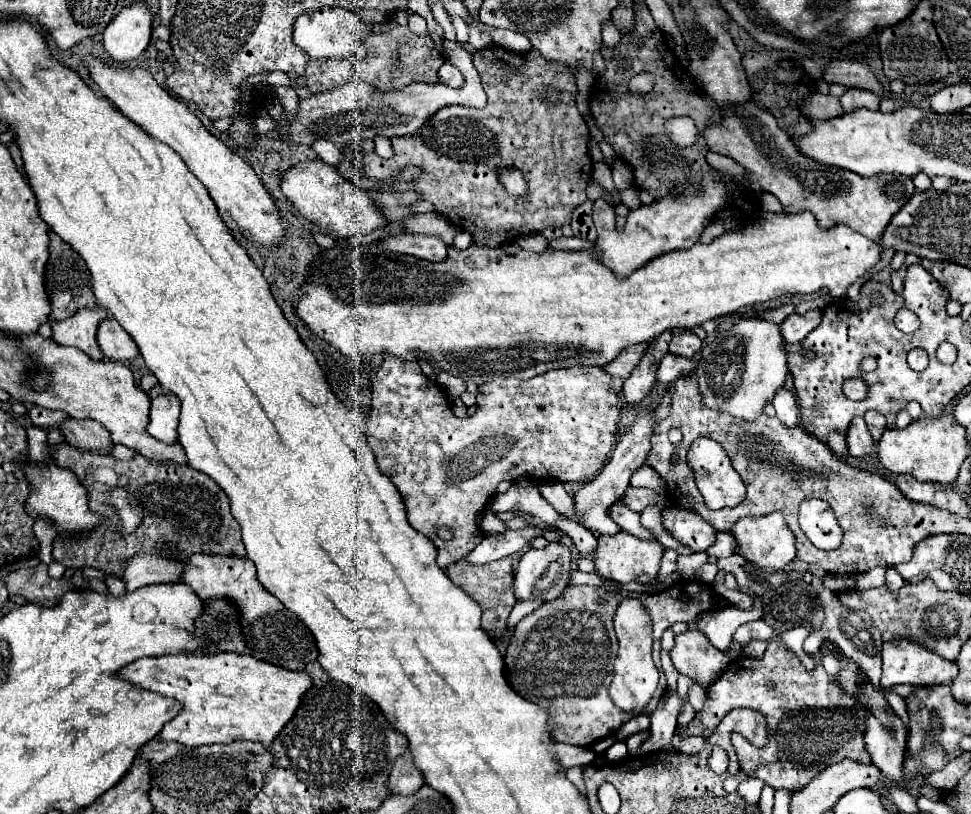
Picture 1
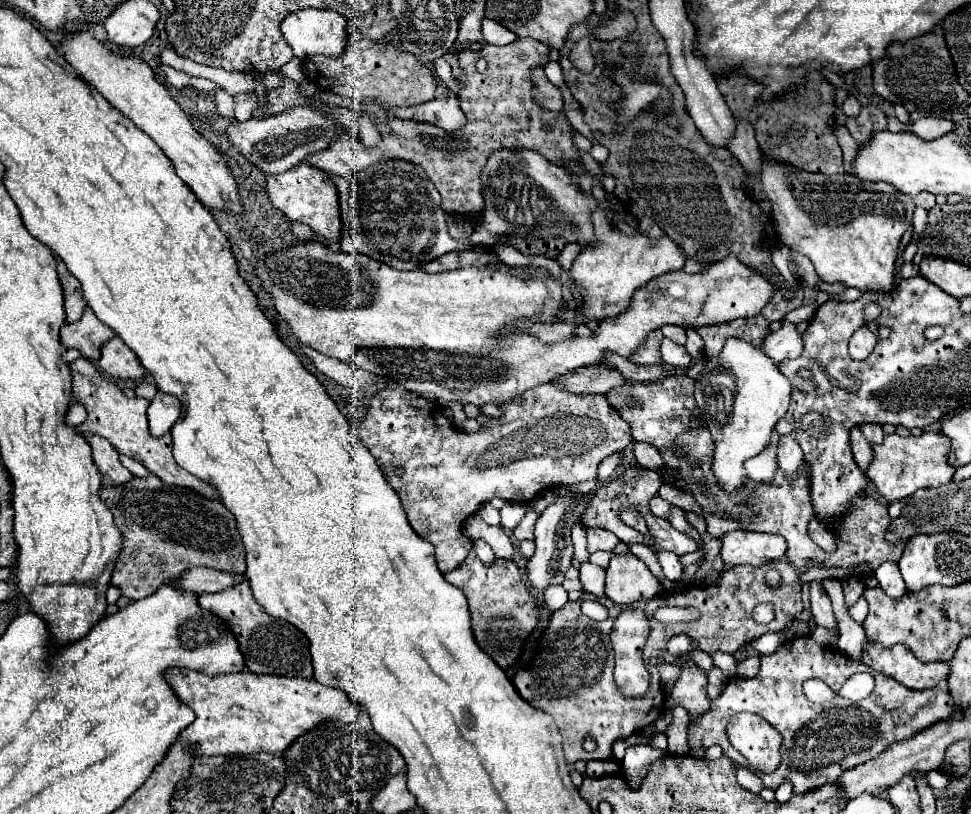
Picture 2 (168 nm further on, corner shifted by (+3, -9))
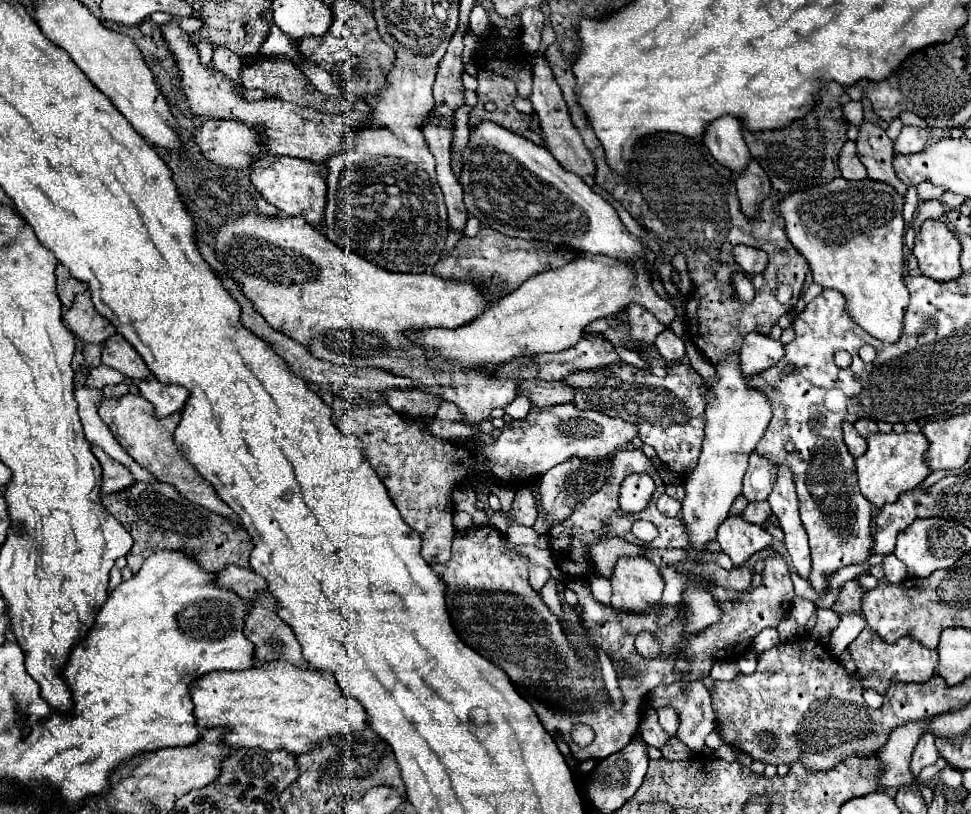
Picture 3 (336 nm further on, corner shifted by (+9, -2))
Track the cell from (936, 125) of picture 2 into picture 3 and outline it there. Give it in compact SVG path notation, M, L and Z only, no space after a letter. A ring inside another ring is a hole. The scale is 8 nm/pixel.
M903 126L899 138L895 140L895 152L921 152L931 140L931 132L919 126Z

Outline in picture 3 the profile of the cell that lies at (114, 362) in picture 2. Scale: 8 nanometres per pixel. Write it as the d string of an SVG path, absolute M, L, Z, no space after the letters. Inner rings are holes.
M113 334L103 344L101 360L103 360L105 366L115 368L123 376L129 376L129 378L135 378L135 380L143 380L151 374L149 368L143 362L143 358L137 354L137 350L121 334Z

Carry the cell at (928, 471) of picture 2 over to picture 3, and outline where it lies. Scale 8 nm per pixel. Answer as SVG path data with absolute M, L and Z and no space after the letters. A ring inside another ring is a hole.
M903 432L903 434L871 434L867 436L867 452L855 460L859 490L861 494L875 506L883 506L887 502L895 502L899 494L913 490L929 476L929 464L925 460L925 452L929 448L927 438L921 432Z

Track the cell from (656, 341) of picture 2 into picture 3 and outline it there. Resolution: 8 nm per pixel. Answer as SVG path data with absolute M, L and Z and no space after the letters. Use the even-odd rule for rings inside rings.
M639 304L627 306L623 310L623 316L627 316L627 320L599 318L599 320L587 324L585 334L599 332L615 346L623 346L627 350L639 352L639 348L643 344L653 344L655 336L667 328L651 312L643 310Z

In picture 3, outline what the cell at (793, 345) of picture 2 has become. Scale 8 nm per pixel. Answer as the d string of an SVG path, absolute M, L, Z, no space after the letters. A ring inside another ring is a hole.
M747 334L745 342L739 350L741 368L745 376L753 376L761 370L767 370L769 366L775 366L779 358L783 358L785 346L779 340L773 340L765 334Z

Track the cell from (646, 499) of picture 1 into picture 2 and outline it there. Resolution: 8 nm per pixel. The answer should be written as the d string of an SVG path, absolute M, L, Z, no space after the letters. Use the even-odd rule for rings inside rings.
M653 497L649 505L651 505L651 513L653 515L657 515L661 519L669 519L669 515L671 515L671 503L667 503L661 497Z

